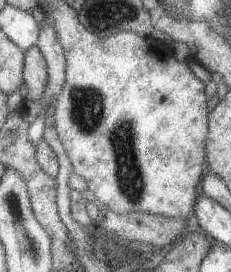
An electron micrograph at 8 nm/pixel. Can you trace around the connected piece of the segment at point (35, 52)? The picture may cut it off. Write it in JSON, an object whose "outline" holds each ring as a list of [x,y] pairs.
{"outline":[[[37,46],[23,52],[24,84],[27,86],[29,100],[40,100],[44,96],[48,82],[47,62]]]}

